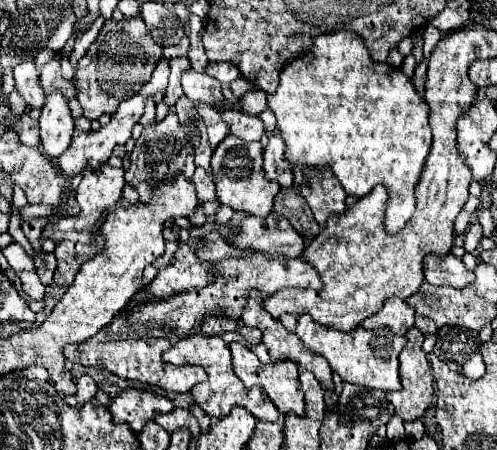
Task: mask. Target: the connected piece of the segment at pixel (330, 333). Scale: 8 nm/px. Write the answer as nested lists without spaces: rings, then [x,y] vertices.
[[[302,313],[298,317],[296,335],[306,343],[306,347],[310,351],[316,351],[326,357],[332,371],[336,371],[342,377],[342,381],[350,381],[350,383],[370,387],[370,389],[380,389],[380,391],[399,391],[402,387],[398,356],[400,351],[404,349],[404,345],[408,343],[408,339],[404,335],[396,335],[388,329],[368,331],[368,329],[360,329],[360,327],[344,333],[344,331],[316,323],[306,313]]]

